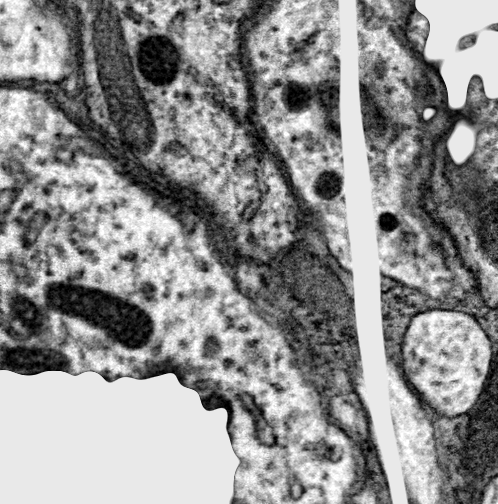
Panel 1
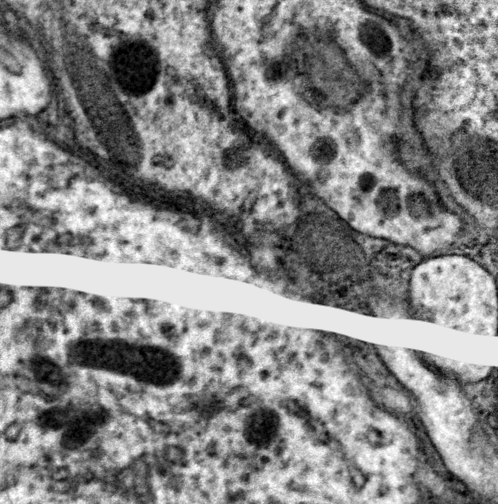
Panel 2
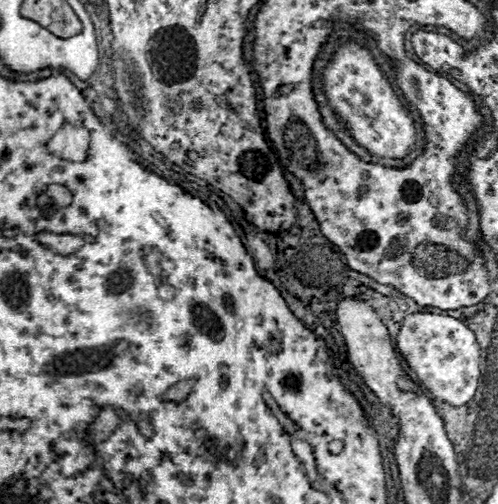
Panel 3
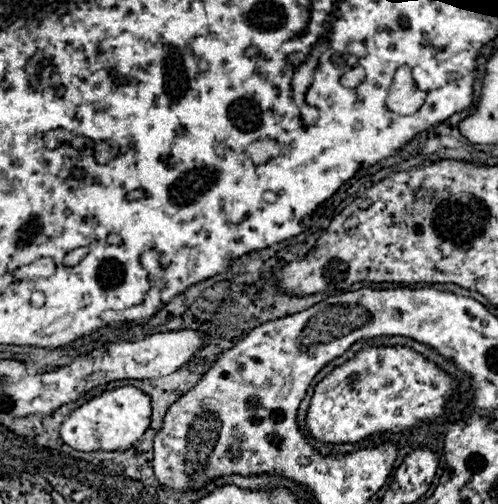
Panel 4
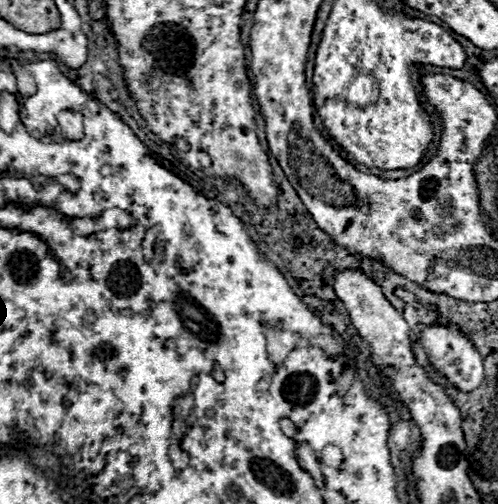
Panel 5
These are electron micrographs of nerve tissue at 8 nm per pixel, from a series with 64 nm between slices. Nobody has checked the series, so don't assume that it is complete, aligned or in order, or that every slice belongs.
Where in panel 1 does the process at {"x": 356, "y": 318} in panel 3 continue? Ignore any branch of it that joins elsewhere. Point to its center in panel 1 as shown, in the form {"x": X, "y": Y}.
{"x": 411, "y": 438}

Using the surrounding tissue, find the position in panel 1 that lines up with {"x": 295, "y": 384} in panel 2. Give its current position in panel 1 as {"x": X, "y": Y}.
{"x": 257, "y": 381}

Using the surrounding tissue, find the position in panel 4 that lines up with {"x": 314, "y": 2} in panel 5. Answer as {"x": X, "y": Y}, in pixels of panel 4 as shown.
{"x": 468, "y": 354}

